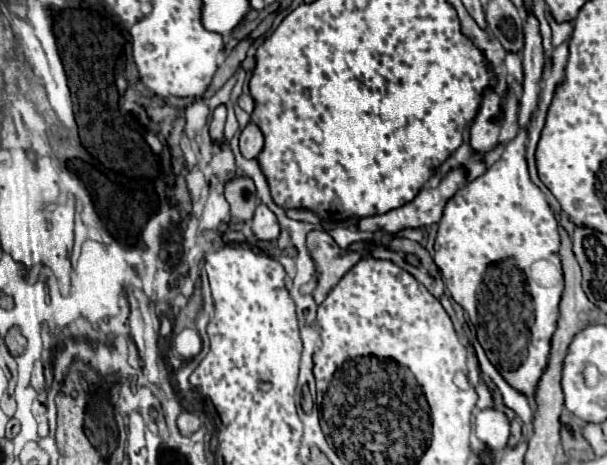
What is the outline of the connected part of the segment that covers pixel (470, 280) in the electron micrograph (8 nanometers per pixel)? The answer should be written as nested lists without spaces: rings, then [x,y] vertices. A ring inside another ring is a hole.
[[[528,16],[524,34],[524,94],[518,112],[520,132],[514,140],[506,142],[498,162],[480,178],[460,188],[446,204],[442,220],[438,222],[434,262],[450,296],[468,312],[488,360],[512,388],[524,392],[532,400],[548,362],[562,286],[542,288],[528,278],[530,266],[536,260],[544,258],[560,264],[560,236],[558,222],[544,192],[530,180],[526,162],[528,124],[538,106],[540,78],[544,72],[544,50],[536,16]]]

